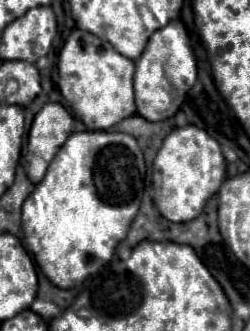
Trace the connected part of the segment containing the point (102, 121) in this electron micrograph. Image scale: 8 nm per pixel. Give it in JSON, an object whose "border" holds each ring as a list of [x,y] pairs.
{"border":[[[74,30],[58,56],[58,88],[74,112],[90,130],[108,130],[120,120],[136,114],[134,106],[134,62],[112,48],[110,42],[86,30]]]}

